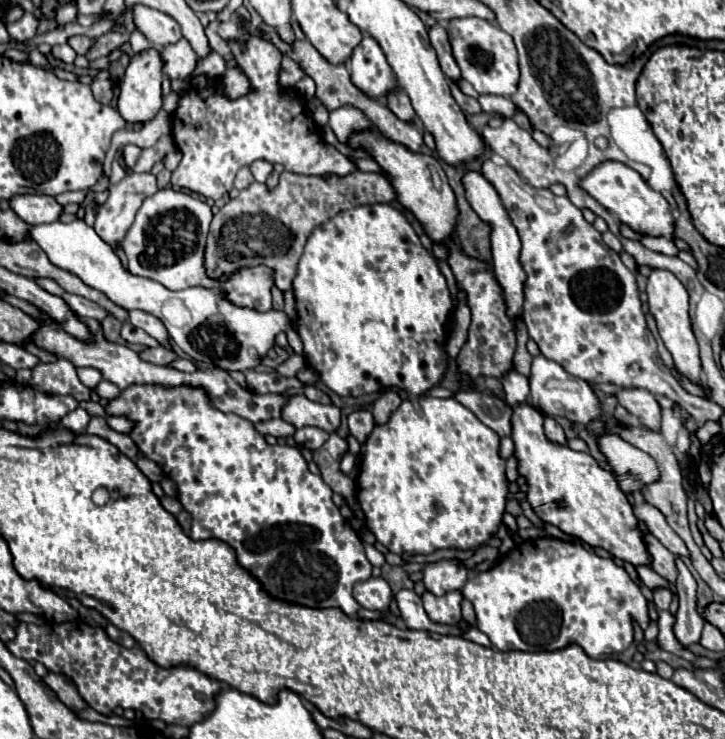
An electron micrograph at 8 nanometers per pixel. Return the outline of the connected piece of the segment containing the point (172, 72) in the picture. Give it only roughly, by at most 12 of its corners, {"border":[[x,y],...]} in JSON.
{"border":[[185,38],[161,48],[171,80],[187,80],[199,60]]}

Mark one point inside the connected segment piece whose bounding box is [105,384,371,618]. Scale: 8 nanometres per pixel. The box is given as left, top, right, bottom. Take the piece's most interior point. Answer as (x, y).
(261, 499)

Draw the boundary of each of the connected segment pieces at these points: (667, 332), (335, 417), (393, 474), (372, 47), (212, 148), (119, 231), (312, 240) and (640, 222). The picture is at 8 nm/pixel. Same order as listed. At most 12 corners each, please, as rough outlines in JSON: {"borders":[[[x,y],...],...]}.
{"borders":[[[667,270],[647,282],[649,312],[675,368],[703,386],[689,294]],[[291,396],[281,418],[295,428],[317,426],[335,432],[337,406]],[[403,400],[357,502],[393,554],[477,550],[509,496],[499,434]],[[369,34],[353,50],[353,84],[373,100],[397,88],[381,46]],[[229,46],[253,92],[191,88],[173,114],[173,186],[219,200],[253,160],[297,174],[357,170],[281,92],[283,56]],[[151,172],[111,186],[93,230],[115,250],[157,184]],[[389,204],[339,212],[293,280],[339,396],[445,372],[445,276]],[[595,166],[581,188],[635,232],[673,234],[667,200],[633,168]]]}

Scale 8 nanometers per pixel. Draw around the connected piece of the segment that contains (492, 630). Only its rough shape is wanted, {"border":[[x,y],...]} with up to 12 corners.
{"border":[[525,540],[467,580],[497,650],[623,652],[649,608],[613,562]]}

